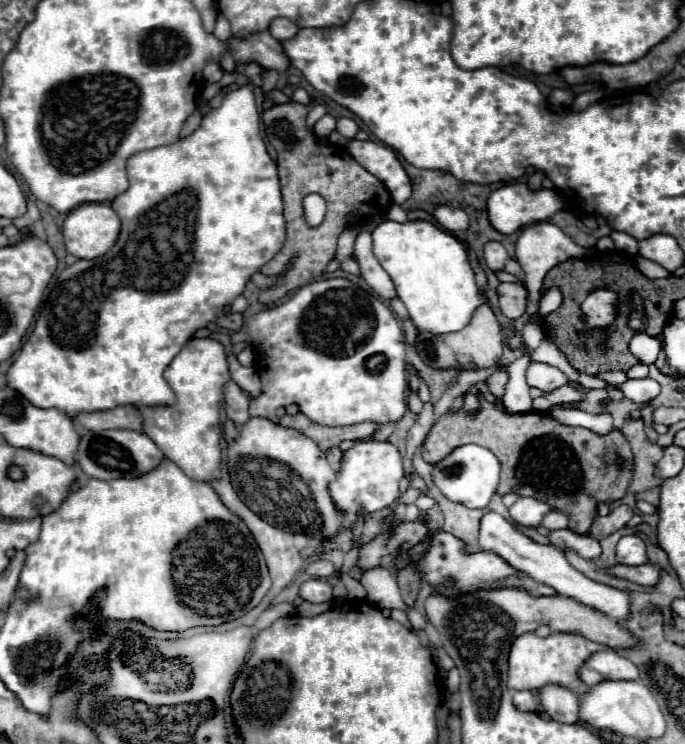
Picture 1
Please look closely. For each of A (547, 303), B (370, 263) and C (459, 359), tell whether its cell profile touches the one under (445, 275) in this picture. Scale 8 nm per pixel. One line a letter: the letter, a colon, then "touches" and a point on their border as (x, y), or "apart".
A: apart
B: touches (387, 274)
C: touches (452, 331)

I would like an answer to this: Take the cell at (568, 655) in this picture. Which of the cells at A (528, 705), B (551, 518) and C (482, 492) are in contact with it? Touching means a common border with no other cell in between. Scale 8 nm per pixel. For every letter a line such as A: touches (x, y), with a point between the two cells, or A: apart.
A: touches (524, 689)
B: apart
C: apart

